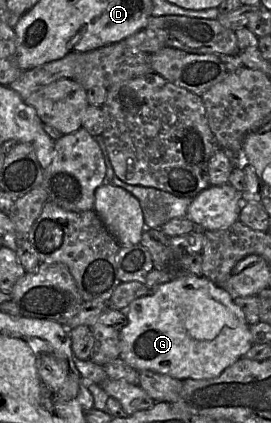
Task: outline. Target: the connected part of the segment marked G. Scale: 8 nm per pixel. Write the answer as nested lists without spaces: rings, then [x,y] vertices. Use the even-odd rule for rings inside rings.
[[[201,276],[172,279],[146,296],[133,300],[127,310],[127,324],[120,332],[120,358],[138,372],[151,370],[179,380],[217,377],[245,356],[253,346],[250,325],[234,298],[221,286]]]

